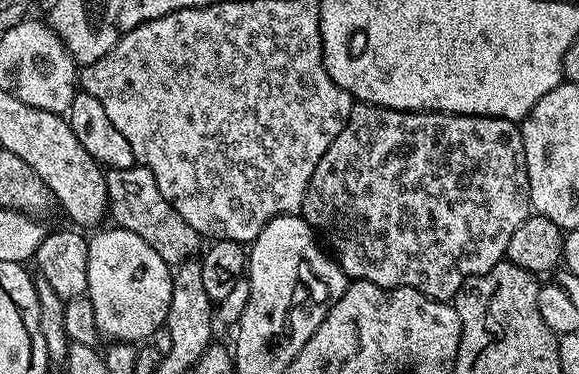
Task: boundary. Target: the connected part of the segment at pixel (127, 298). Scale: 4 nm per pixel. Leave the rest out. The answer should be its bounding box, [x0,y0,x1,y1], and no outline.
[86,225,165,344]

